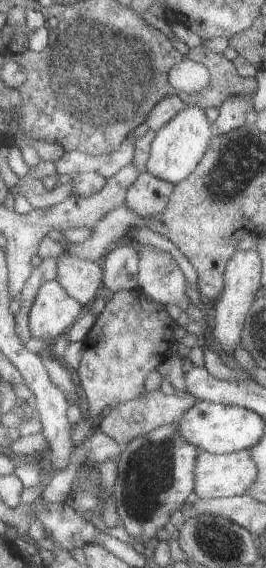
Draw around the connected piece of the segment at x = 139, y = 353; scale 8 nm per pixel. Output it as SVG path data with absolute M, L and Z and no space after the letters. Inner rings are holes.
M142 288L118 292L107 301L104 311L84 341L84 363L80 367L83 394L89 400L89 417L99 423L106 407L135 400L146 392L146 377L171 358L176 320L164 303L151 299Z

